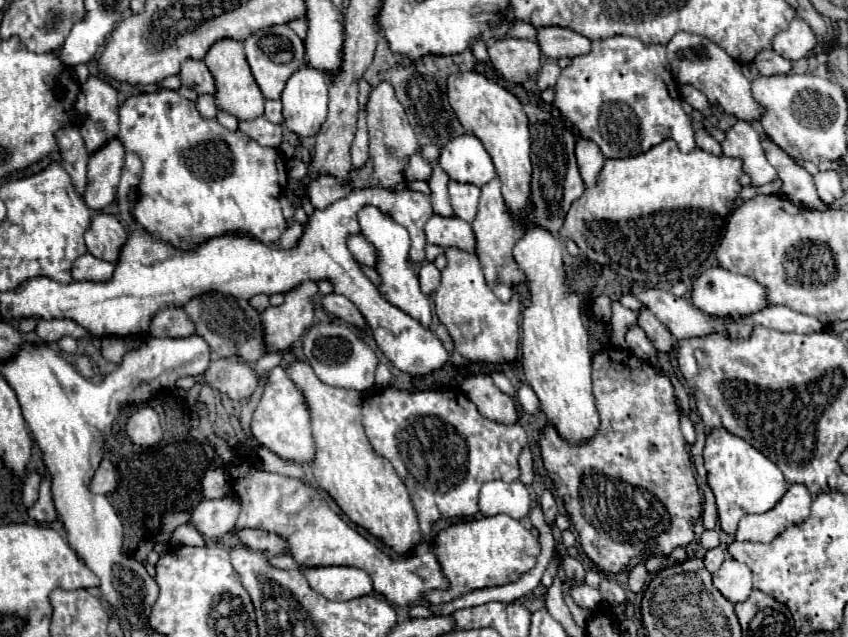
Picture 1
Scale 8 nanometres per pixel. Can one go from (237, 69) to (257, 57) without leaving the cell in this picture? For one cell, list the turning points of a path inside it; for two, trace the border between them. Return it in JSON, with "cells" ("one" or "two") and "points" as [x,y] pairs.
{"cells":"two","points":[[244,42],[243,48],[245,48],[247,64],[250,65],[252,75],[254,75],[262,95],[267,100]]}

